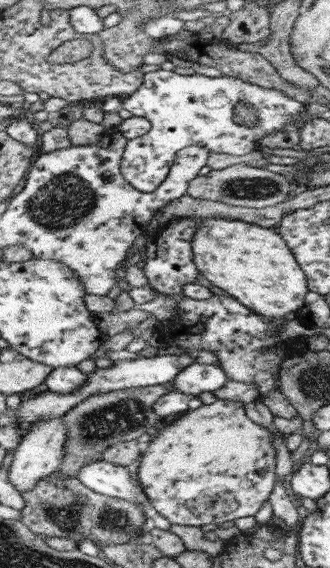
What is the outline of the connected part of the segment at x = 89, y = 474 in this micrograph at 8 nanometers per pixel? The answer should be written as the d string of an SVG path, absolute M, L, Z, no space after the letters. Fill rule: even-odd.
M101 457L80 469L78 478L84 486L106 496L133 502L149 517L155 528L170 531L172 525L149 501L143 486L132 472L132 468L117 466Z

